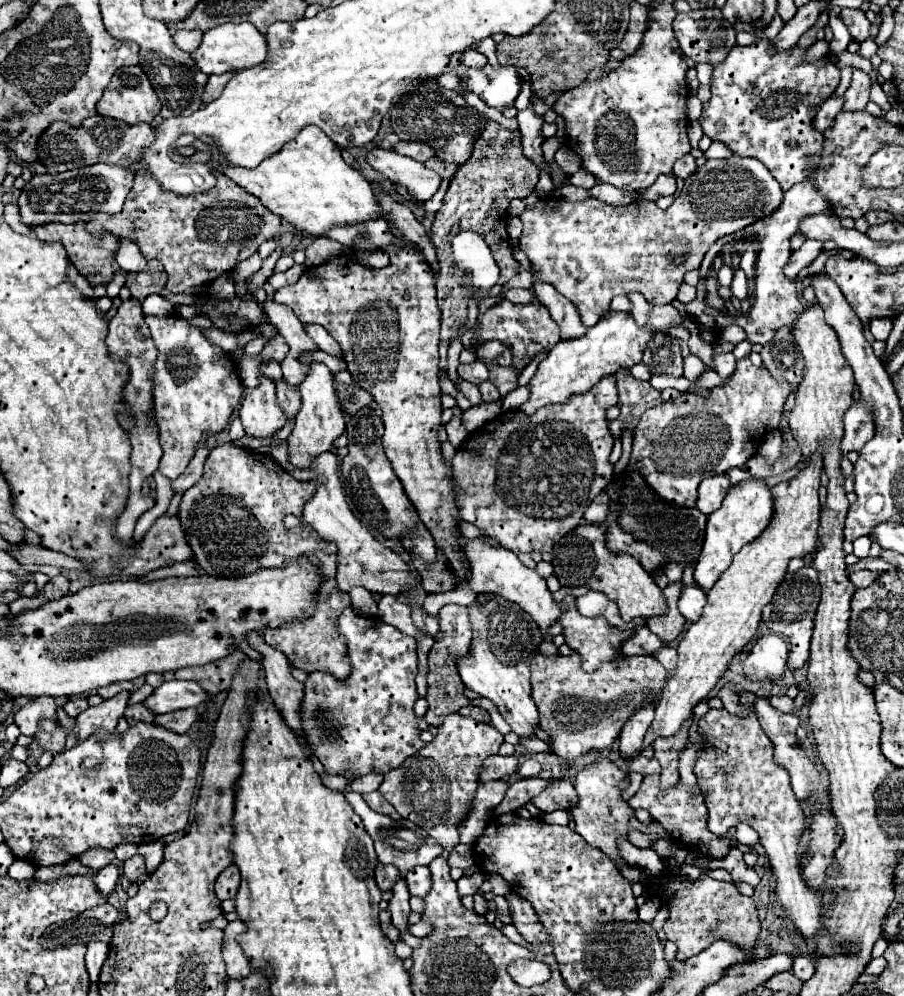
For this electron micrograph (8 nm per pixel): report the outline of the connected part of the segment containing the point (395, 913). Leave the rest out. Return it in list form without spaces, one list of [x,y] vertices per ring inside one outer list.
[[[399,880],[393,886],[393,900],[389,902],[389,912],[391,912],[391,924],[399,930],[399,932],[409,932],[409,892],[407,892],[407,884],[405,880]]]

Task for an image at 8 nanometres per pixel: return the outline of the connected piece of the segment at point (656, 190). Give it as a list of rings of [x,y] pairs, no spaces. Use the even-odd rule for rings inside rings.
[[[659,176],[659,180],[649,190],[643,190],[639,198],[655,202],[661,196],[669,196],[669,194],[675,194],[675,178],[673,176]]]

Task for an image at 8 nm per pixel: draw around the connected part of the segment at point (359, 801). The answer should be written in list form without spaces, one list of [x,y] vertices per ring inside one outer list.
[[[315,760],[315,768],[317,768],[317,772],[321,774],[323,784],[325,784],[327,788],[331,788],[331,790],[343,792],[345,798],[347,798],[347,802],[349,802],[351,808],[355,810],[355,814],[361,816],[361,820],[363,820],[363,824],[365,824],[365,830],[369,832],[369,836],[371,836],[373,842],[375,842],[375,850],[377,850],[377,856],[379,856],[379,862],[381,862],[381,864],[395,864],[395,866],[401,870],[401,874],[405,874],[405,872],[409,872],[409,870],[411,870],[413,866],[417,866],[417,864],[419,864],[419,866],[429,866],[429,862],[431,862],[433,858],[437,858],[437,856],[443,852],[443,848],[441,848],[437,842],[433,842],[431,836],[429,836],[423,828],[411,824],[409,820],[403,820],[403,818],[401,818],[401,822],[397,822],[397,820],[391,820],[389,816],[383,816],[383,814],[371,810],[371,808],[367,806],[367,802],[361,798],[361,794],[347,790],[347,778],[343,778],[343,776],[333,776],[333,778],[331,778],[331,776],[325,772],[325,768],[319,764],[319,760]]]

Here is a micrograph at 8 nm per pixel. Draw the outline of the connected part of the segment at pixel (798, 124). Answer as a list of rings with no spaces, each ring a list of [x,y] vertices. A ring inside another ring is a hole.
[[[765,38],[753,42],[751,46],[735,46],[725,58],[725,62],[715,66],[711,82],[713,96],[709,102],[703,104],[703,114],[699,118],[703,132],[713,142],[723,142],[731,152],[739,156],[751,156],[761,160],[773,174],[773,178],[777,178],[783,190],[803,182],[809,176],[807,156],[817,156],[823,150],[823,134],[811,128],[811,120],[819,110],[819,102],[823,104],[835,92],[841,80],[839,68],[829,58],[821,58],[813,64],[807,64],[801,62],[803,54],[805,50],[801,48],[791,48],[789,52],[773,52]]]

